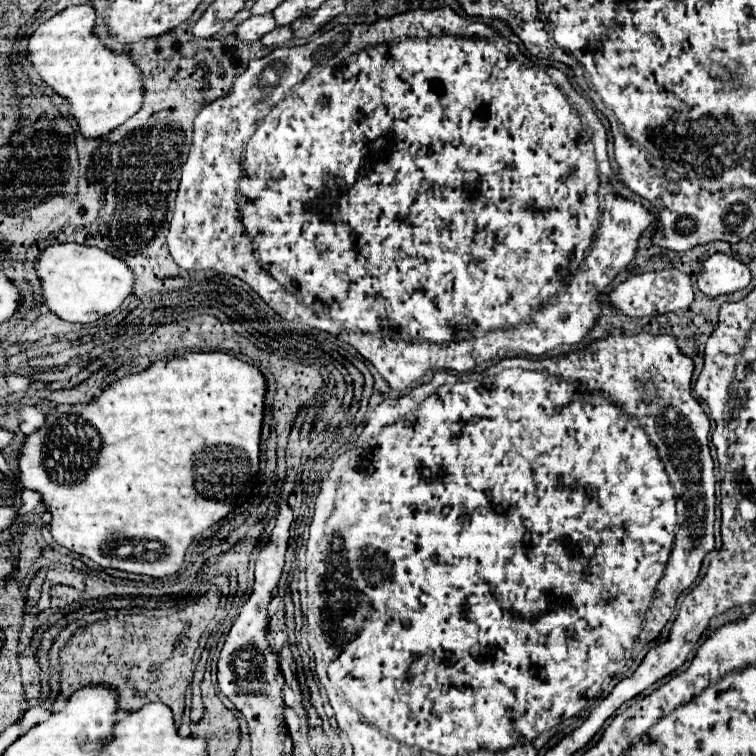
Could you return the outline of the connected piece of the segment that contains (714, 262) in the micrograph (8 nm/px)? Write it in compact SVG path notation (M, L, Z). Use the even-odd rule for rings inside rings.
M712 254L698 274L698 288L706 296L720 296L742 290L750 284L750 270L728 254Z

